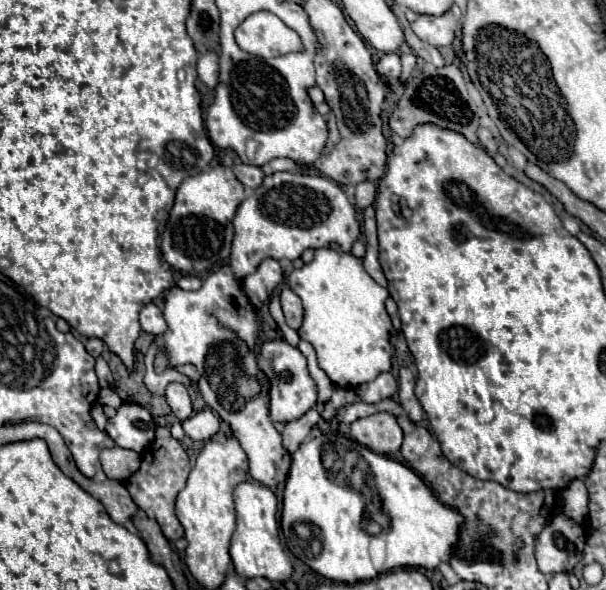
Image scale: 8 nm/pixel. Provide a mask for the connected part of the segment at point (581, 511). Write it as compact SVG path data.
M573 479L569 487L561 493L565 497L565 515L573 515L577 523L585 523L585 511L587 509L587 489L581 479Z

